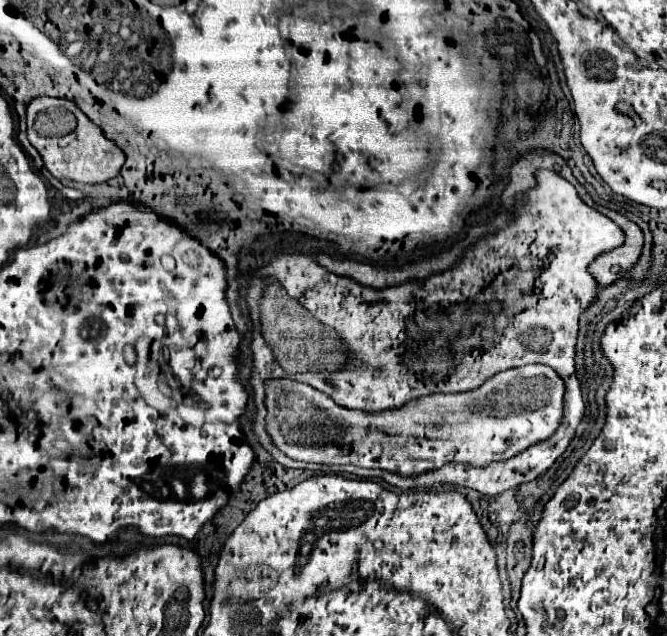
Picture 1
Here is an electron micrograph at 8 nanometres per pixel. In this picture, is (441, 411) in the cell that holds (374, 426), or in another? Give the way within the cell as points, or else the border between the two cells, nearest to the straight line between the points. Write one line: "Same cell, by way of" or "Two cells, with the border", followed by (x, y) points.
Same cell, by way of (406, 414)

